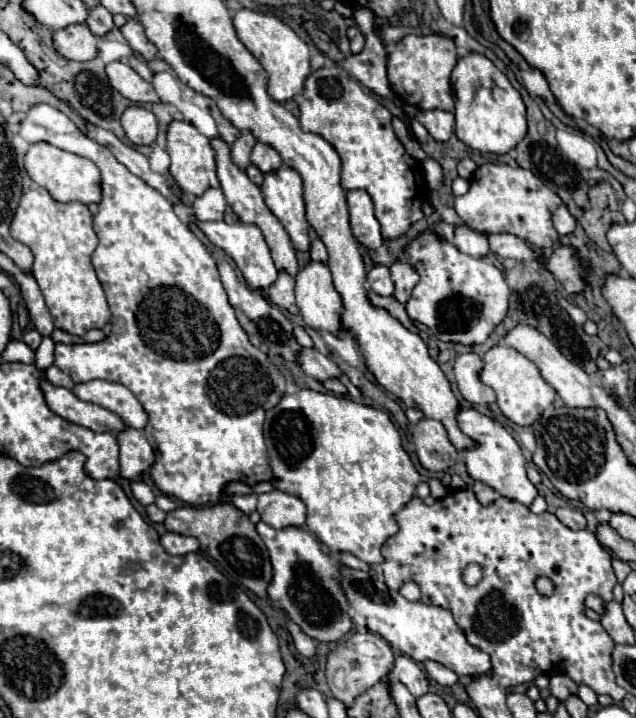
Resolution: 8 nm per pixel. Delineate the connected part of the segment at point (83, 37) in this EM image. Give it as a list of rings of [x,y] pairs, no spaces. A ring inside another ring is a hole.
[[[86,23],[68,25],[52,35],[56,51],[72,61],[90,61],[98,53],[98,39],[90,33]]]

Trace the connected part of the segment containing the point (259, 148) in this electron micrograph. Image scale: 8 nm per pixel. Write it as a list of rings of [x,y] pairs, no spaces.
[[[256,143],[252,157],[250,157],[252,165],[256,165],[262,173],[270,173],[282,167],[282,159],[278,155],[278,151],[274,151],[272,147],[264,145],[264,143]]]

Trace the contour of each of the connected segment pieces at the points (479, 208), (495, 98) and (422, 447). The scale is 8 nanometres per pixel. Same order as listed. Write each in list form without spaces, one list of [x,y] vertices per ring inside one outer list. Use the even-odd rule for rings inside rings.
[[[486,163],[482,165],[472,181],[470,191],[456,197],[456,213],[470,229],[490,235],[490,233],[512,233],[538,249],[546,249],[558,243],[558,233],[550,221],[550,213],[560,207],[560,197],[542,185],[542,181],[528,169]]]
[[[470,53],[458,59],[452,71],[452,85],[456,95],[456,127],[460,141],[480,153],[508,153],[526,135],[526,107],[520,93],[510,85],[508,77],[484,55]]]
[[[422,419],[418,425],[414,425],[412,439],[416,445],[420,465],[432,473],[448,471],[460,457],[448,441],[446,429],[440,421]]]

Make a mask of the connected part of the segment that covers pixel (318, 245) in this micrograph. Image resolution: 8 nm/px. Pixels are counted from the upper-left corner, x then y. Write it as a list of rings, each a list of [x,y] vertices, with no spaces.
[[[320,239],[312,241],[312,247],[310,247],[310,255],[312,255],[312,261],[320,261],[320,263],[326,263],[328,261],[328,253],[326,253],[326,247]]]

